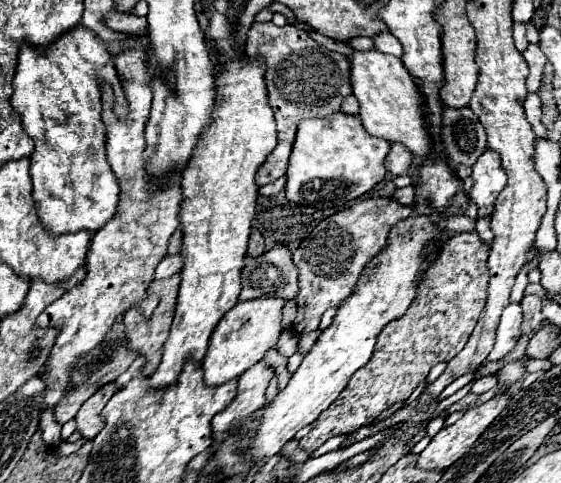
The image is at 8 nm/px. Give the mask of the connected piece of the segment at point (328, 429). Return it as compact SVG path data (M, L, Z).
M456 233L440 251L438 259L434 261L434 265L422 275L420 287L418 287L418 297L416 301L410 305L410 309L406 311L404 317L400 317L398 321L392 321L392 325L386 325L386 329L378 335L378 343L374 349L372 359L358 369L352 375L352 381L348 383L348 387L336 397L336 401L318 417L314 429L300 439L300 447L306 449L308 453L314 453L322 443L326 443L330 437L336 435L348 435L356 429L360 429L362 425L368 425L372 421L376 421L380 417L382 411L386 411L390 405L404 401L410 397L410 393L418 387L420 381L426 379L426 375L430 373L430 369L440 363L440 361L450 361L454 355L458 355L464 345L468 343L478 315L482 313L486 299L488 299L488 247L484 243L480 243L478 233Z

